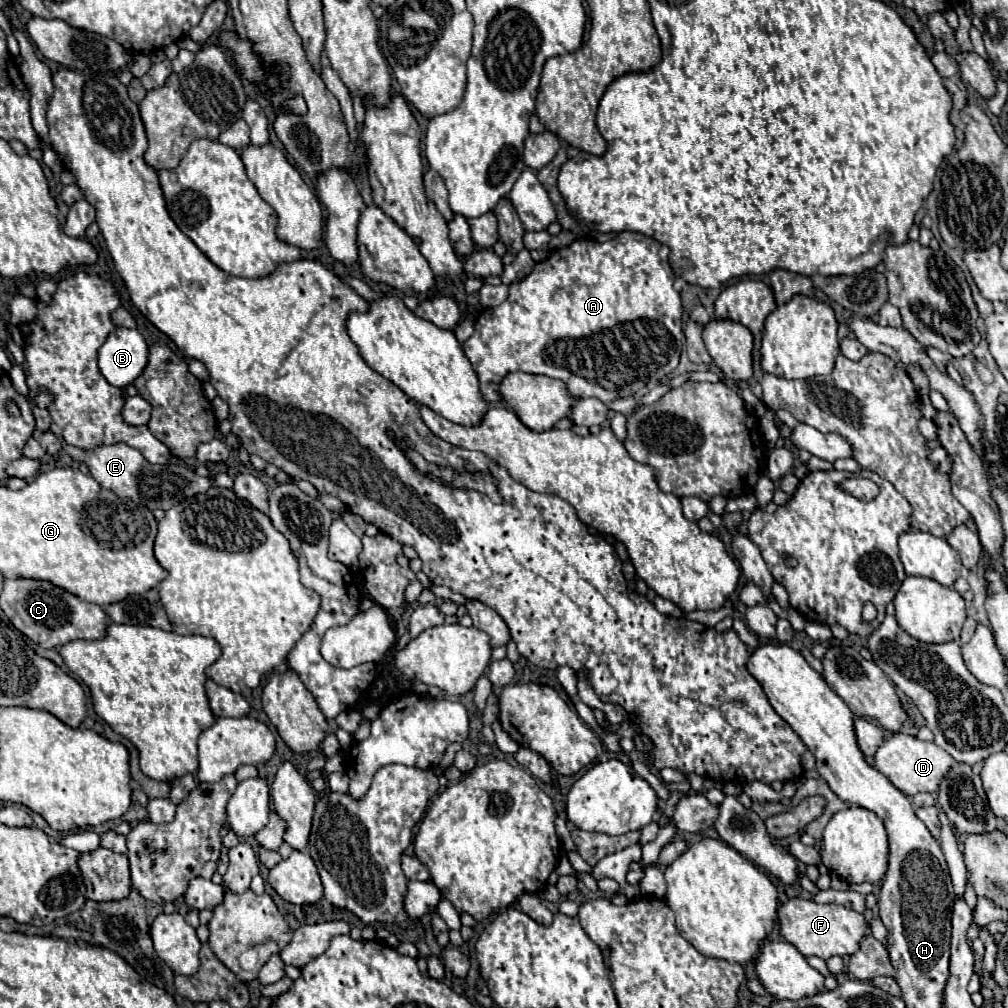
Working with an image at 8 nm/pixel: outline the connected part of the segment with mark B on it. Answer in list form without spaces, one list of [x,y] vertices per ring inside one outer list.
[[[117,328],[99,348],[99,370],[117,388],[133,384],[145,370],[147,360],[149,346],[139,330]]]

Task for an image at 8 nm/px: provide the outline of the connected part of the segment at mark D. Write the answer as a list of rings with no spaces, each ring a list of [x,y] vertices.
[[[903,732],[885,738],[875,752],[875,768],[889,778],[889,782],[907,796],[915,796],[917,792],[937,792],[941,780],[947,776],[953,758],[943,750],[937,748],[933,742],[923,742],[917,736],[909,736]]]

